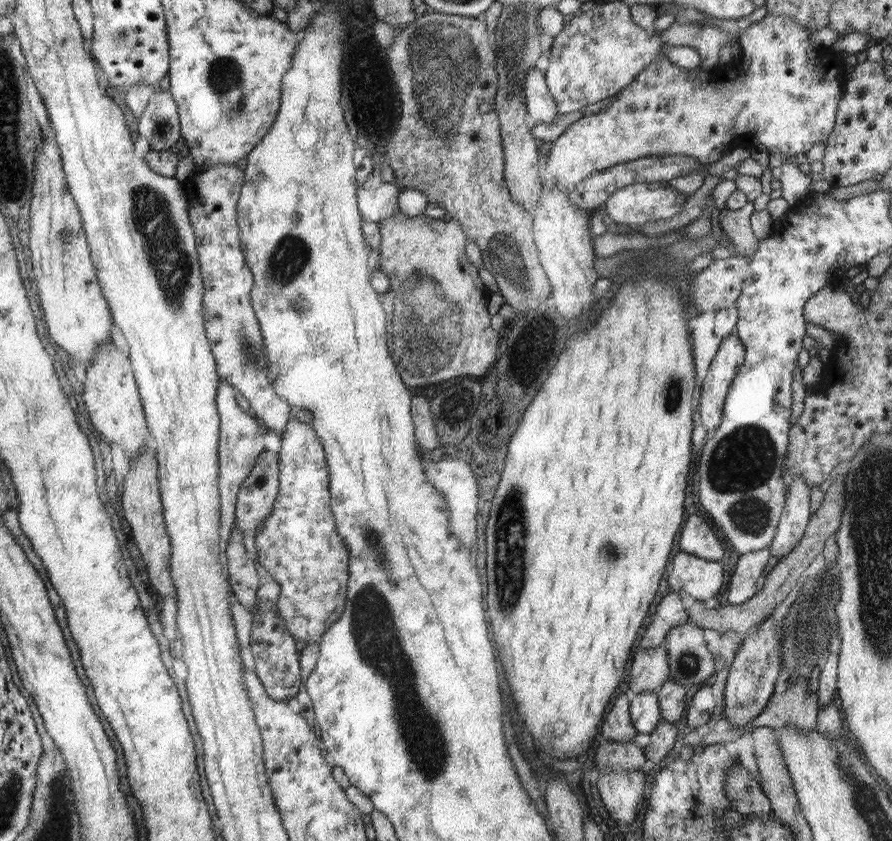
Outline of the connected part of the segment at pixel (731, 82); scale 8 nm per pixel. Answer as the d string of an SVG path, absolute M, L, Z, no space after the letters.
M767 14L762 20L747 26L739 36L744 76L730 79L718 76L715 71L705 72L704 68L686 70L672 64L666 54L658 55L658 60L642 70L624 91L619 92L616 100L599 112L584 115L567 127L558 139L547 144L546 168L540 172L543 188L573 190L594 173L643 157L681 154L697 158L702 163L712 163L733 148L764 144L769 154L781 152L789 156L786 163L772 168L772 177L781 182L781 198L786 207L799 207L806 196L810 196L806 189L813 181L799 170L796 156L807 153L819 142L827 141L836 124L846 68L840 54L831 46L819 47L814 43L809 28L796 24L783 14Z

